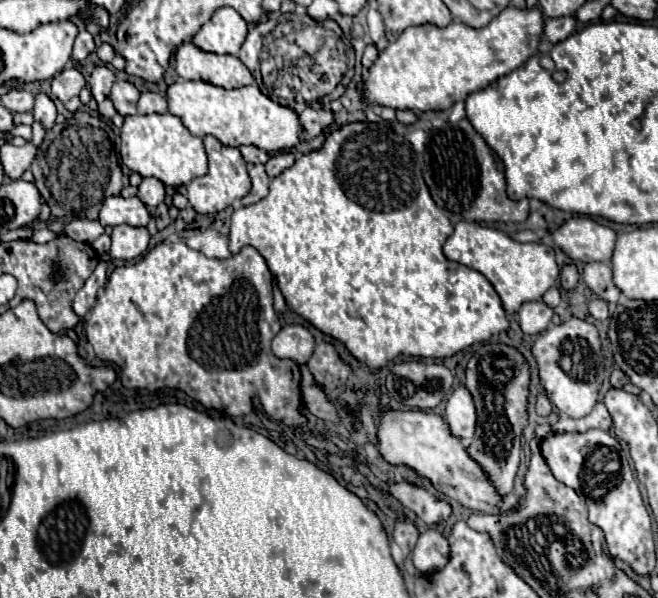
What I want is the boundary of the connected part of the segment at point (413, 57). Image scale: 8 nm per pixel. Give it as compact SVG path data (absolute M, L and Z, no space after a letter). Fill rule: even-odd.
M508 5L482 29L464 23L450 23L446 29L436 25L410 27L380 51L370 65L368 77L360 85L362 99L368 105L400 111L446 111L456 101L464 101L470 93L518 69L536 51L542 39L542 25L544 15L540 9L516 9Z

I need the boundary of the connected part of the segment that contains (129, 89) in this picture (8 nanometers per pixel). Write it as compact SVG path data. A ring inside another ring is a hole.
M116 81L112 87L112 93L110 93L110 99L122 117L136 115L138 97L140 97L140 91L128 81Z

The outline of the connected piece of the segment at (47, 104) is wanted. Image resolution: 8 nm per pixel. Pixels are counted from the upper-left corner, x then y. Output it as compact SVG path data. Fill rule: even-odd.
M44 93L36 95L36 103L34 103L34 119L38 123L42 123L42 127L48 131L54 127L56 123L56 105L52 103L52 99Z

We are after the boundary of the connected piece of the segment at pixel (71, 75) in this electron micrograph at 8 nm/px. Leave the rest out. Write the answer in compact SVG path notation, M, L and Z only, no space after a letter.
M70 67L70 69L62 69L58 75L54 75L54 79L52 79L52 93L62 103L66 103L74 95L78 95L84 85L86 85L86 81L80 75L80 71L74 69L74 67Z

